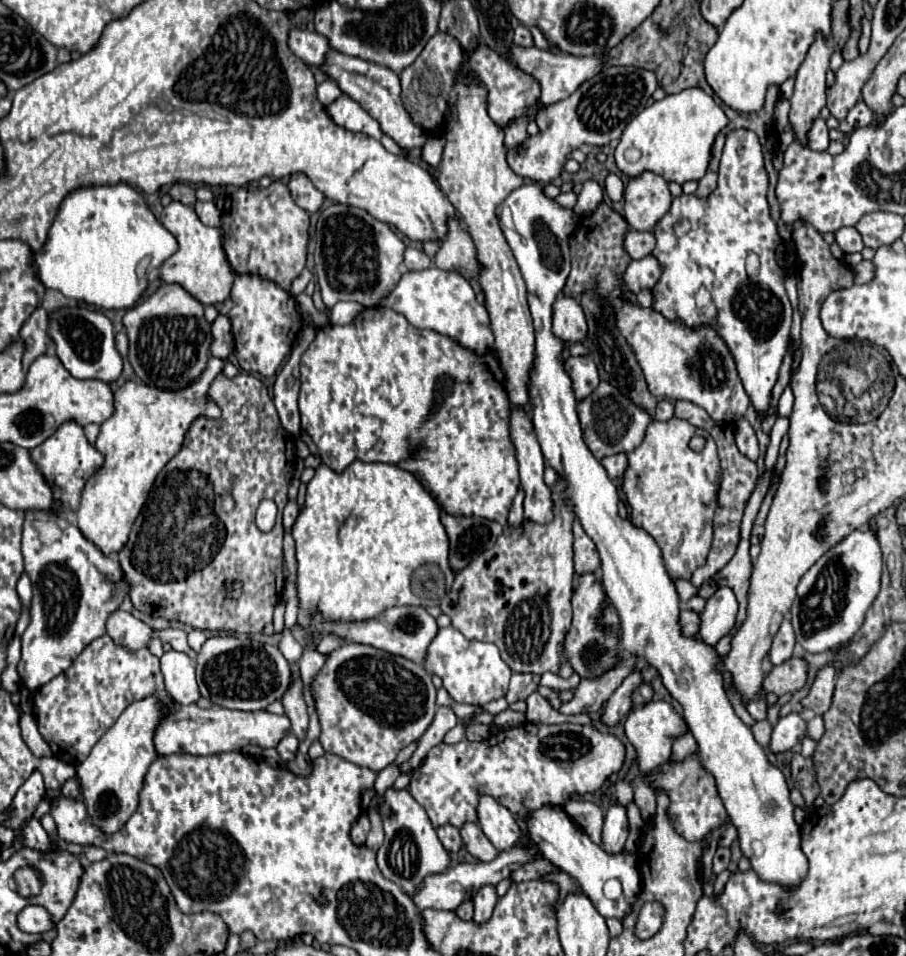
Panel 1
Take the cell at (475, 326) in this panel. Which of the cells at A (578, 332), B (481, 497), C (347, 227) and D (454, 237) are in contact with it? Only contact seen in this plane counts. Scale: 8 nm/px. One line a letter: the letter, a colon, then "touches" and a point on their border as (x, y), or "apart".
A: apart
B: touches (435, 332)
C: touches (392, 289)
D: touches (450, 270)

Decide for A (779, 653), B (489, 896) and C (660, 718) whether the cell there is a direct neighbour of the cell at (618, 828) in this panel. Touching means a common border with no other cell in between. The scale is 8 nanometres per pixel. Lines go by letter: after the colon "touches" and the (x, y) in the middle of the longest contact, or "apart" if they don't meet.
A: apart
B: apart
C: apart

